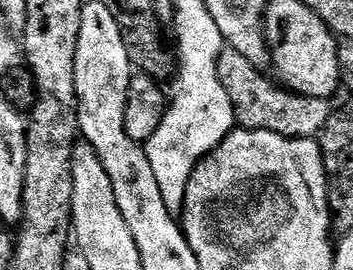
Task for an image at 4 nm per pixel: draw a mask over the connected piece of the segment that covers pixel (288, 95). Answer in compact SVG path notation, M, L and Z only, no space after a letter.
M225 48L220 52L218 63L219 79L231 91L235 120L242 129L268 130L286 138L315 138L329 120L333 106L328 99L306 98L303 94L292 94L290 90L280 88L240 52Z

